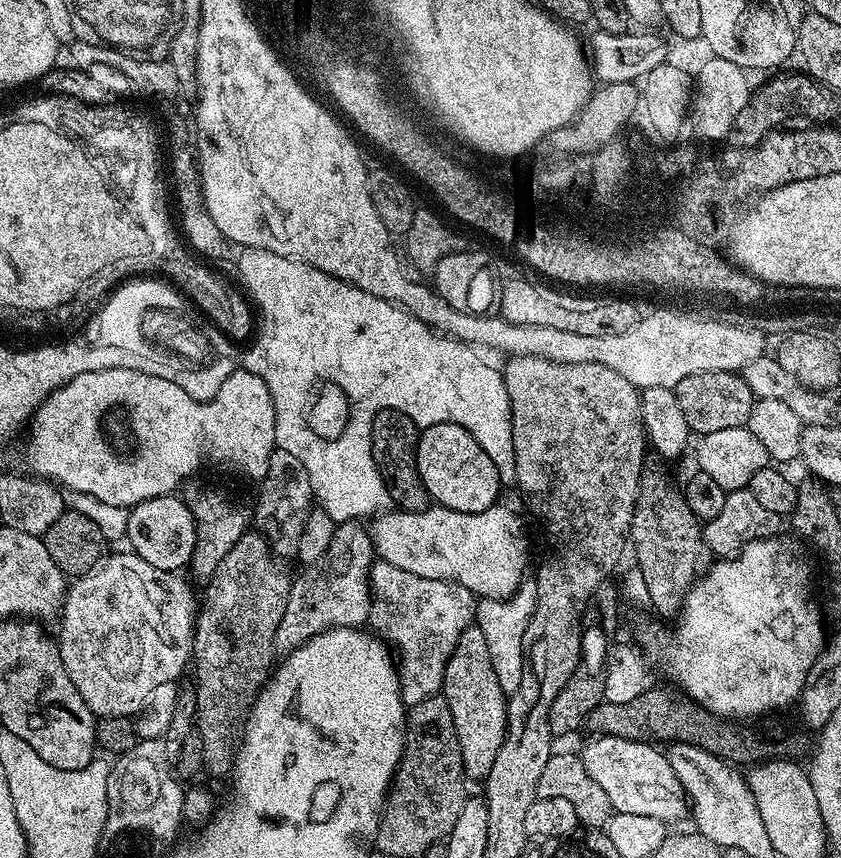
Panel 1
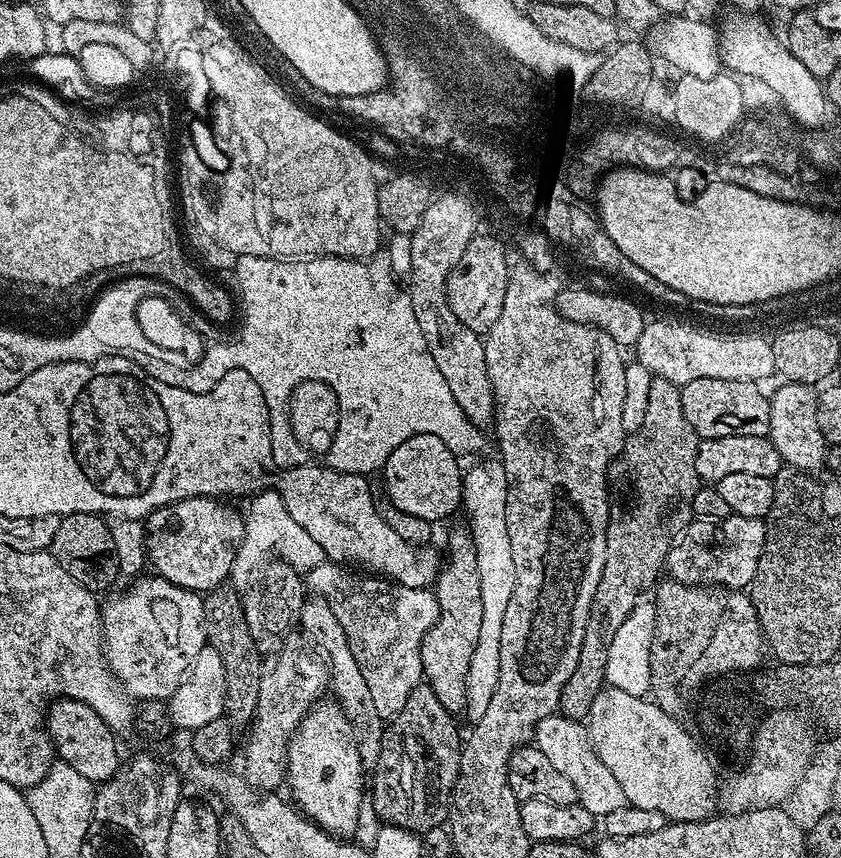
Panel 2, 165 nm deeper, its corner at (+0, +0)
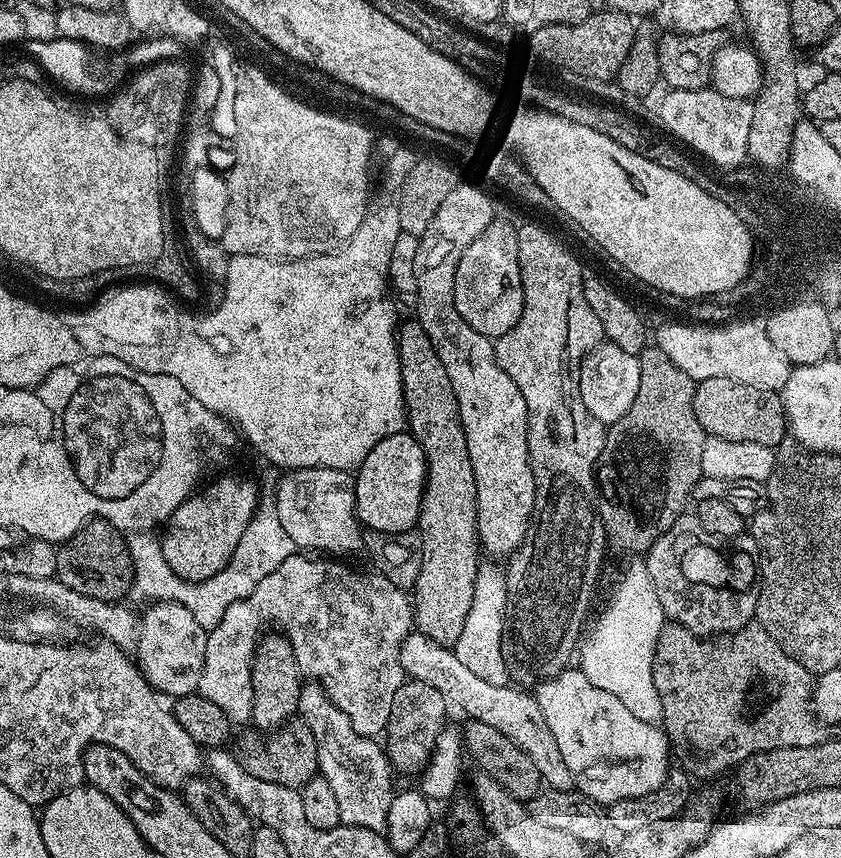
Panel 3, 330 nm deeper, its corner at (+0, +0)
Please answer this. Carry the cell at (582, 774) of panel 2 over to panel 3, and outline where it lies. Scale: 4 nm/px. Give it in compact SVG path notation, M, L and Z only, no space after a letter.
M411 631L402 642L400 661L404 667L405 677L426 682L426 686L434 686L438 694L448 701L453 709L465 712L468 720L486 722L486 726L494 726L498 734L510 738L514 746L518 746L538 766L541 781L553 792L573 791L574 781L570 770L566 770L566 762L562 762L562 754L558 751L558 742L554 742L554 734L550 734L550 726L546 726L546 718L542 718L542 710L538 706L535 695L520 686L493 686L478 674L474 674L462 666L451 647L434 642L418 631Z

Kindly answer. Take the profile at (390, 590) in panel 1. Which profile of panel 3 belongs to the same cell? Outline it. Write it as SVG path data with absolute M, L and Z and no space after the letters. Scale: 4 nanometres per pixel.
M297 554L286 558L286 562L282 562L282 566L278 566L278 570L274 570L274 574L266 574L266 578L262 578L262 582L258 582L258 586L254 586L254 590L249 596L244 600L231 604L222 614L218 626L214 626L208 632L204 673L200 679L198 692L199 695L210 698L210 702L214 702L214 706L219 706L222 714L226 714L226 718L232 721L233 725L244 726L249 723L252 714L252 688L249 680L250 661L256 655L257 645L260 644L262 637L265 635L266 631L264 631L264 628L268 628L272 623L276 623L281 628L279 631L292 644L294 658L301 673L307 679L309 676L310 679L324 684L320 685L323 691L329 699L333 700L340 707L342 714L346 714L346 718L350 718L350 726L354 726L354 730L358 730L358 734L376 738L379 737L379 732L381 735L387 729L388 719L390 718L390 706L394 706L394 694L398 694L398 690L406 679L404 667L400 661L400 651L402 650L402 642L414 628L414 604L405 589L394 586L394 582L390 582L385 576L379 575L372 570L369 570L369 572L355 572L354 569L347 568L344 564L347 563L337 562L332 558L313 558L308 554Z

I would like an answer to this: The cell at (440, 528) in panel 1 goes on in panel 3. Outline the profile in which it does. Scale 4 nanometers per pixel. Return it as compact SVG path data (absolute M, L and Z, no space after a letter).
M337 468L285 471L280 477L276 501L282 530L290 534L297 549L327 554L332 558L348 558L344 556L364 548L364 532L356 517L356 482L351 471L343 472Z

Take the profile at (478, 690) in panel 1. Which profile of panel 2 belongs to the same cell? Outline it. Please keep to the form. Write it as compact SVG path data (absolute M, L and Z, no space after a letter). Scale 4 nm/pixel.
M467 530L456 532L448 540L448 556L443 561L441 570L436 576L434 585L436 601L438 602L438 618L434 626L422 638L422 670L424 680L438 694L438 702L446 706L446 710L453 714L465 711L468 699L466 698L466 670L470 666L470 654L474 654L474 645L478 643L478 634L482 630L482 582L478 578L478 558L476 547L472 541L472 534Z

